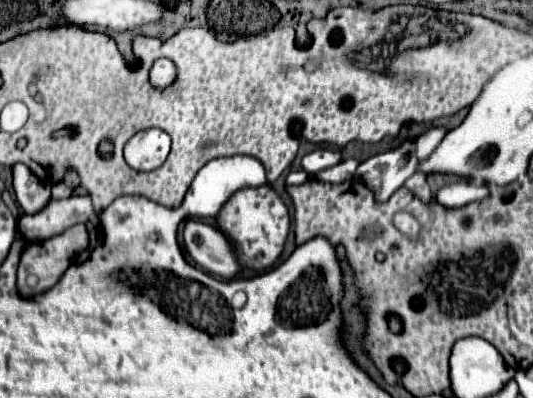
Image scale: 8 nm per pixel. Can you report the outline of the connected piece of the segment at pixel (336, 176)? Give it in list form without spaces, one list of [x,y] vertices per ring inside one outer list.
[[[343,160],[341,164],[337,164],[337,166],[333,166],[333,168],[327,168],[325,172],[319,172],[315,178],[317,180],[323,180],[323,182],[345,182],[345,180],[349,180],[349,178],[353,178],[355,172],[357,170],[357,160]]]

